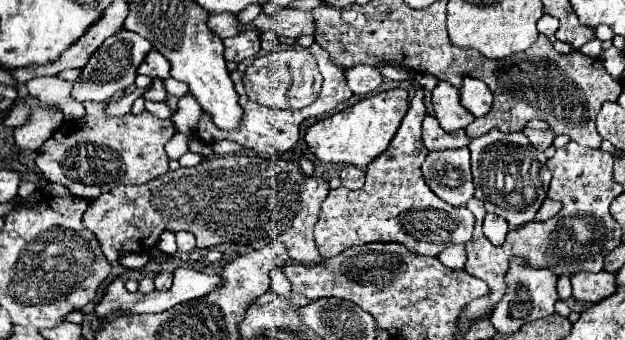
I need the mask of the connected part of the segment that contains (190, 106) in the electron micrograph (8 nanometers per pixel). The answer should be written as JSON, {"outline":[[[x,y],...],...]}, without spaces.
{"outline":[[[187,92],[185,96],[179,98],[179,110],[171,120],[179,132],[193,136],[197,128],[197,118],[201,118],[201,106],[195,100],[195,96]]]}

